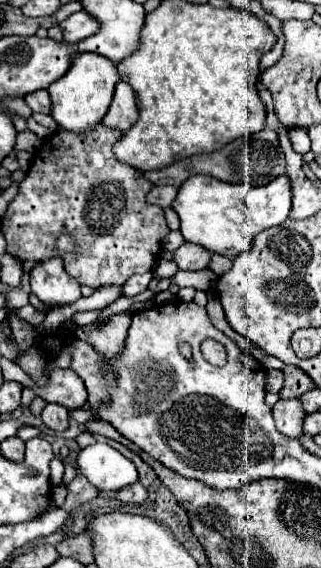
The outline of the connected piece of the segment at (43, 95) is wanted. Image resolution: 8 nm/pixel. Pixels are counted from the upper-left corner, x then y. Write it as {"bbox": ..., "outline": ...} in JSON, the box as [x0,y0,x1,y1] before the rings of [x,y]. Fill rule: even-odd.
{"bbox":[24,91,52,113],"outline":[[[34,91],[34,93],[26,95],[26,97],[24,97],[24,101],[28,103],[28,107],[30,107],[32,111],[50,113],[52,103],[50,103],[50,95],[48,95],[48,91]]]}

